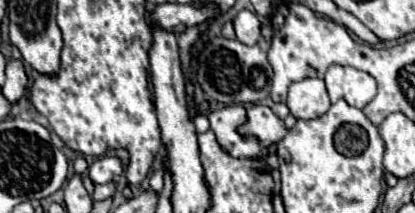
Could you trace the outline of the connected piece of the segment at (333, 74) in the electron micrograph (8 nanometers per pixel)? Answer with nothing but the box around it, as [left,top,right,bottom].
[323,64,377,108]

